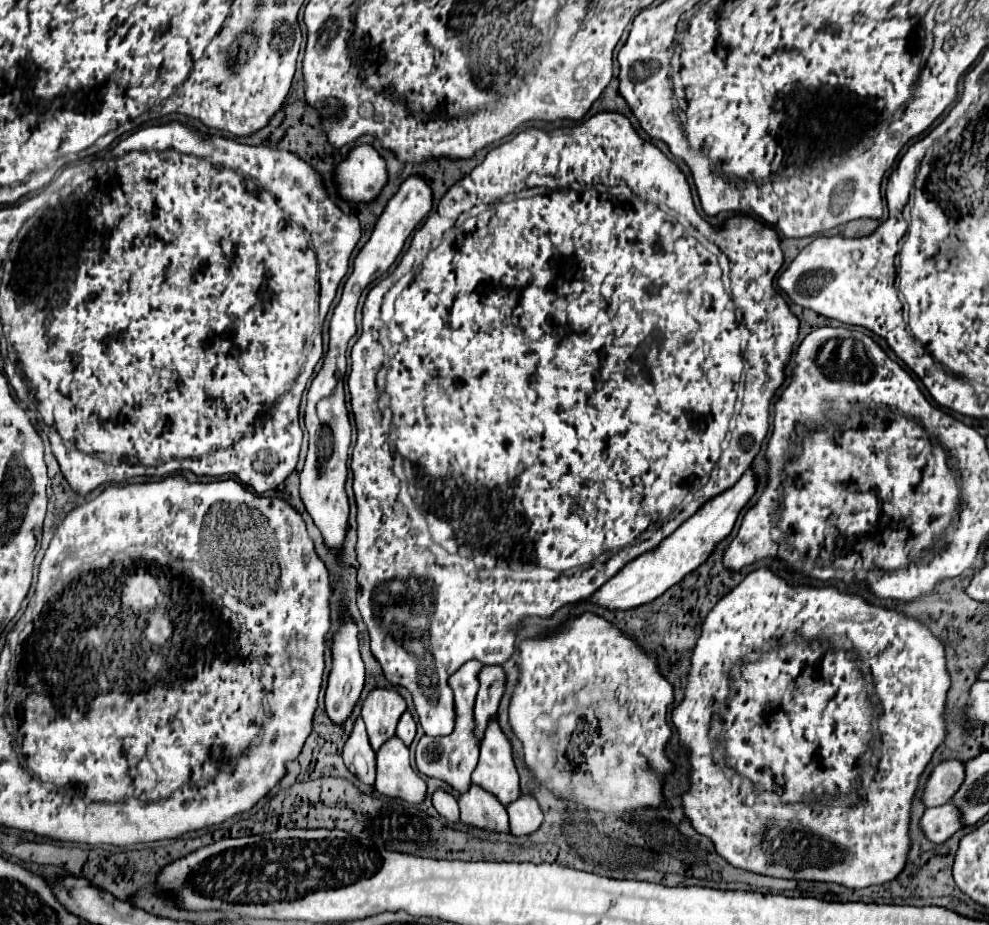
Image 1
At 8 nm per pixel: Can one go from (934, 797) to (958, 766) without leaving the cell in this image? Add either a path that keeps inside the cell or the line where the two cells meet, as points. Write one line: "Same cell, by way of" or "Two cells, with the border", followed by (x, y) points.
Same cell, by way of (946, 780)

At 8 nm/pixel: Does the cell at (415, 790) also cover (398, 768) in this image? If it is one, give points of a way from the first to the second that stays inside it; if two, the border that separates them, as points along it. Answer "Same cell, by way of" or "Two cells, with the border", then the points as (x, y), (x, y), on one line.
Same cell, by way of (408, 779)

